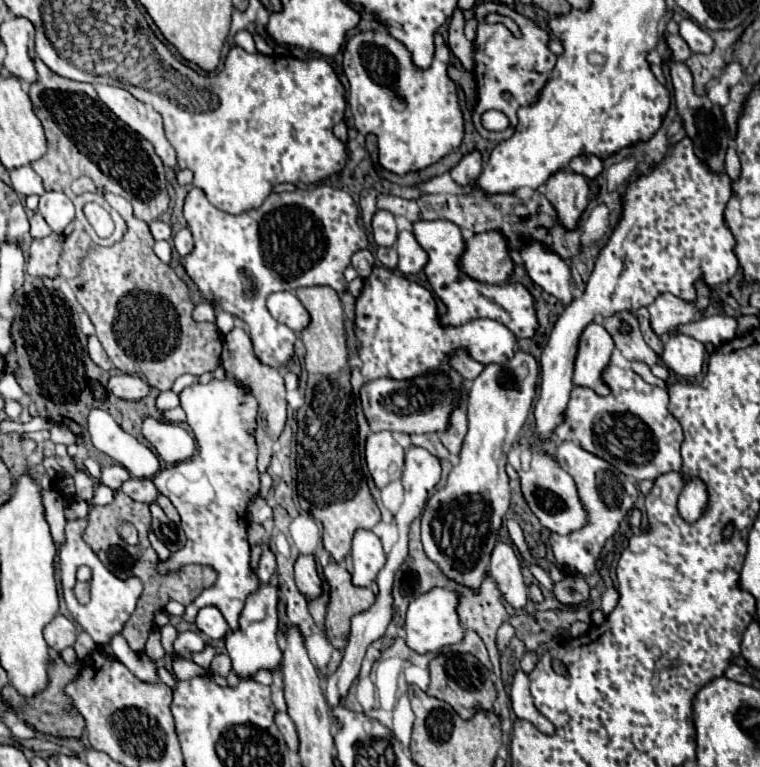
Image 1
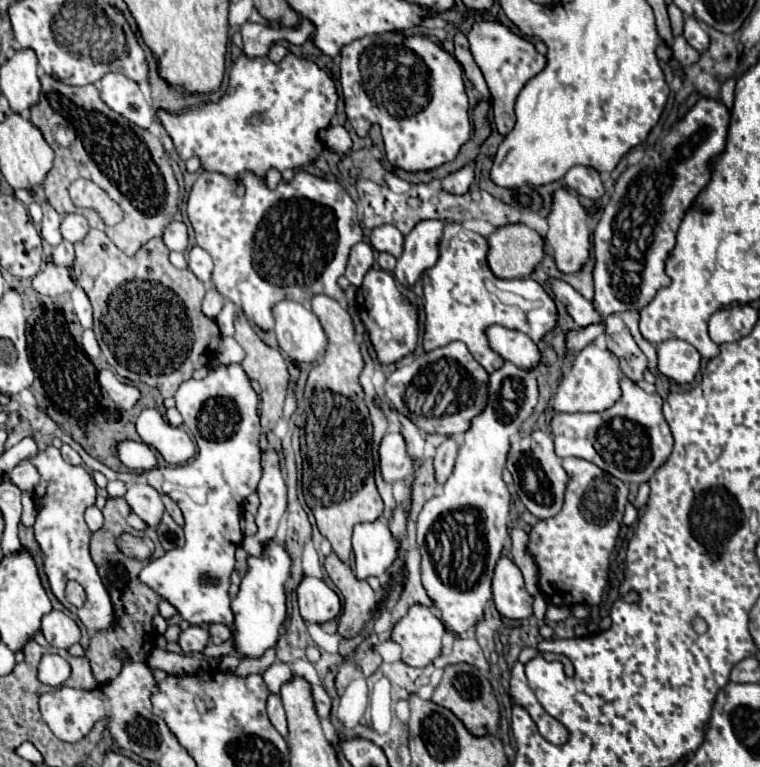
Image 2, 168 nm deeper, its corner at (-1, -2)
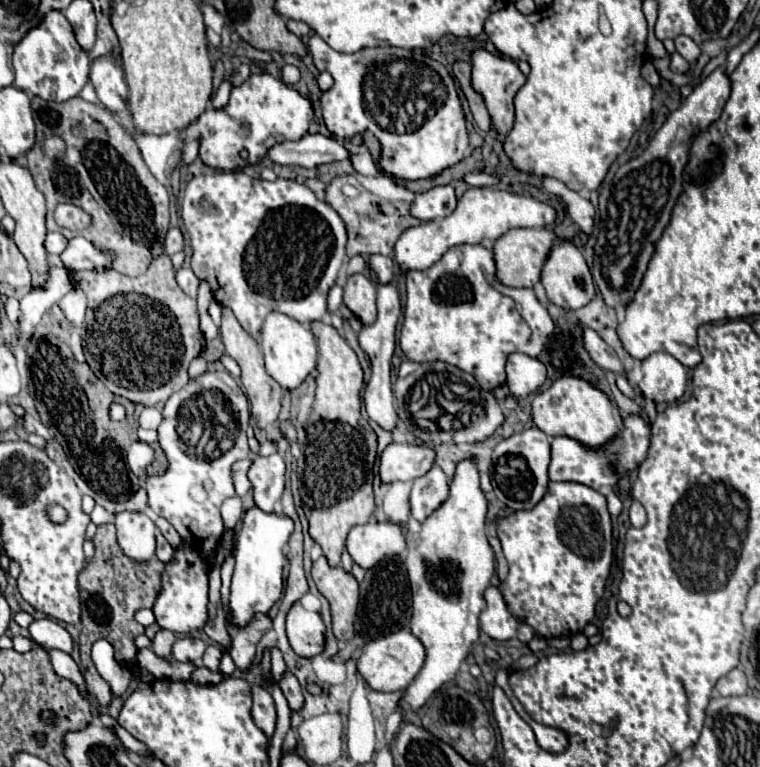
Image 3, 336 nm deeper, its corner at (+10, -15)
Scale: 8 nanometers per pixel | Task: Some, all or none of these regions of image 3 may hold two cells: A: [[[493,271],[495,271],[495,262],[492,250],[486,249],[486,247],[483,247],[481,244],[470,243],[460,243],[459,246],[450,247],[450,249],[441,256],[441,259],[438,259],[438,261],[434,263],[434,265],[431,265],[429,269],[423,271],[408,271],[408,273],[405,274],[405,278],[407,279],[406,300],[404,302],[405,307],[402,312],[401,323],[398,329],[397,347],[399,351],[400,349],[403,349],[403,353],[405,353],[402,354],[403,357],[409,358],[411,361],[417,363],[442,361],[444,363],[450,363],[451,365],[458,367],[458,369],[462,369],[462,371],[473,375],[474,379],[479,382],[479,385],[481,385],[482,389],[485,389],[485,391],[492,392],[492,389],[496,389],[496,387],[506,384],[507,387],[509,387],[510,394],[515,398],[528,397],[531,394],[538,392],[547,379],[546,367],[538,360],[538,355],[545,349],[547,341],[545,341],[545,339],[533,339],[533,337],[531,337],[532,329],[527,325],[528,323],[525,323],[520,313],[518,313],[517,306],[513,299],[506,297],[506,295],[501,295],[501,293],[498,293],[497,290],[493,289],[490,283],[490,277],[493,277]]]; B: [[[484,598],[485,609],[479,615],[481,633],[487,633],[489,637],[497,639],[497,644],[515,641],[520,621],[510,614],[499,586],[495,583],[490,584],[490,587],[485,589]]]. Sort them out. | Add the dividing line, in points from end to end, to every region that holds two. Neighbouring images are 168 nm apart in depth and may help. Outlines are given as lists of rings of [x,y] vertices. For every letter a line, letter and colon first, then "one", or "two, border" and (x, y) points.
A: two, border (537, 358), (520, 351), (513, 352), (506, 359), (504, 365), (506, 383)
B: one

